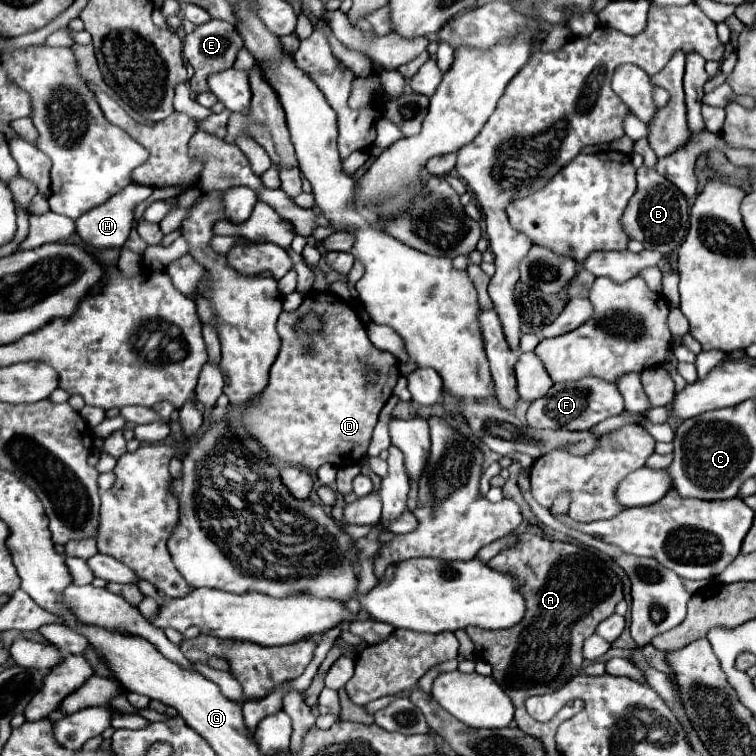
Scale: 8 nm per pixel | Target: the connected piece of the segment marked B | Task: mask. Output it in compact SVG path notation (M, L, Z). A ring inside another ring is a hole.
M638 168L638 190L630 198L626 212L620 220L622 230L628 234L628 238L642 242L648 250L656 250L660 254L668 254L674 248L680 246L680 242L686 238L688 232L688 202L684 194L668 182L664 176L660 176L654 168ZM682 208L684 208L684 222L682 222Z

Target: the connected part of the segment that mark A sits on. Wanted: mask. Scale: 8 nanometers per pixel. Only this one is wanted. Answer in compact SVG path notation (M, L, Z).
M520 534L518 544L500 552L496 558L492 558L488 562L488 566L502 570L502 572L516 574L518 582L522 584L524 596L526 596L526 616L518 626L514 626L510 630L482 630L482 628L468 626L466 632L468 632L470 640L474 642L474 656L492 666L492 676L504 686L506 694L512 698L514 708L516 708L518 728L524 734L538 738L538 720L528 716L526 708L524 708L526 698L530 698L534 694L554 692L564 684L564 680L570 680L572 676L576 676L582 670L582 662L584 662L582 644L588 636L594 634L600 620L614 614L616 604L624 598L622 582L614 574L614 570L600 556L592 554L590 550L568 544L568 542L550 542L536 534Z

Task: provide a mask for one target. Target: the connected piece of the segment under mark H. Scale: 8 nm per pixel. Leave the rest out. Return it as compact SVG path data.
M142 184L126 186L122 192L112 196L108 202L104 202L102 206L92 208L90 212L82 214L76 220L78 236L84 242L92 244L94 248L120 248L128 240L128 234L130 234L130 230L134 226L134 210L136 210L136 206L140 202L144 202L150 194L152 194L152 188L148 188L148 186L142 186Z

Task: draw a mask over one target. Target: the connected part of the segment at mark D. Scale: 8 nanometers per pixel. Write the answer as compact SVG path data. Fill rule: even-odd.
M310 292L296 312L282 312L278 318L278 334L282 346L276 362L270 368L270 382L266 390L252 398L242 412L246 434L252 436L270 456L294 466L304 466L308 470L318 470L322 464L332 464L336 468L358 464L368 452L378 414L386 400L392 396L392 390L400 376L398 360L390 352L378 350L368 340L358 312L342 298L336 298L328 292ZM310 312L314 312L324 322L324 326L320 328L320 332L298 332L296 322ZM296 344L314 344L314 352L302 354L296 350ZM368 372L376 374L372 382L366 378Z

